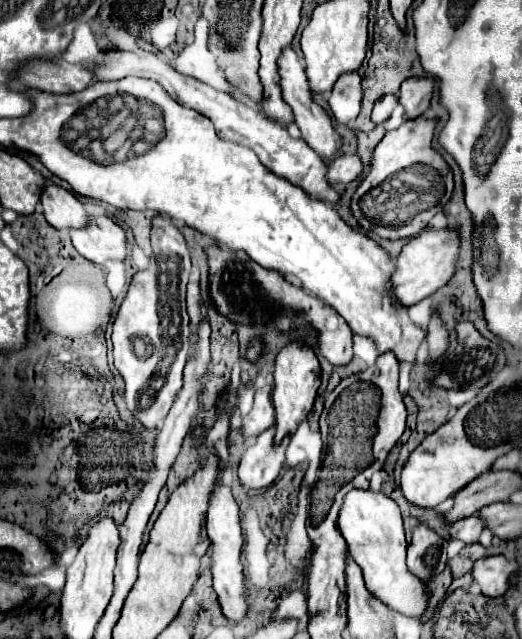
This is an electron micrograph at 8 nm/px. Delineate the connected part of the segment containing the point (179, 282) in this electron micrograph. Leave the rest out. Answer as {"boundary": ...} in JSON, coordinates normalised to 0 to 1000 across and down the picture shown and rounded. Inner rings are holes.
{"boundary":[[[303,336],[291,346],[291,405],[280,424],[257,430],[241,468],[230,477],[226,496],[218,502],[215,518],[215,540],[218,540],[218,574],[230,581],[241,609],[238,624],[245,643],[261,653],[261,659],[276,671],[307,671],[314,649],[326,643],[341,609],[349,606],[349,581],[360,565],[364,549],[364,515],[360,515],[360,493],[356,493],[356,443],[364,430],[364,396],[356,377],[341,355]]]}

